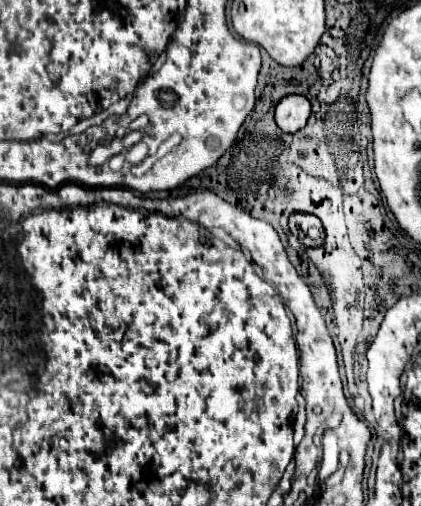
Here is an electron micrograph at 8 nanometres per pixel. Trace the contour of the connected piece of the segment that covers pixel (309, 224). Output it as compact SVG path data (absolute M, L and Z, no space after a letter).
M293 213L289 217L289 231L291 235L295 235L299 239L299 243L303 243L305 247L313 247L313 245L321 245L315 243L313 239L313 229L323 229L321 221L309 213Z

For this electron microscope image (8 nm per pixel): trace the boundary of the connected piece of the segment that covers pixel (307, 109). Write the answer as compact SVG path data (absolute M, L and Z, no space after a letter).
M287 95L275 107L275 121L285 133L297 133L305 127L311 113L311 103L303 95Z

